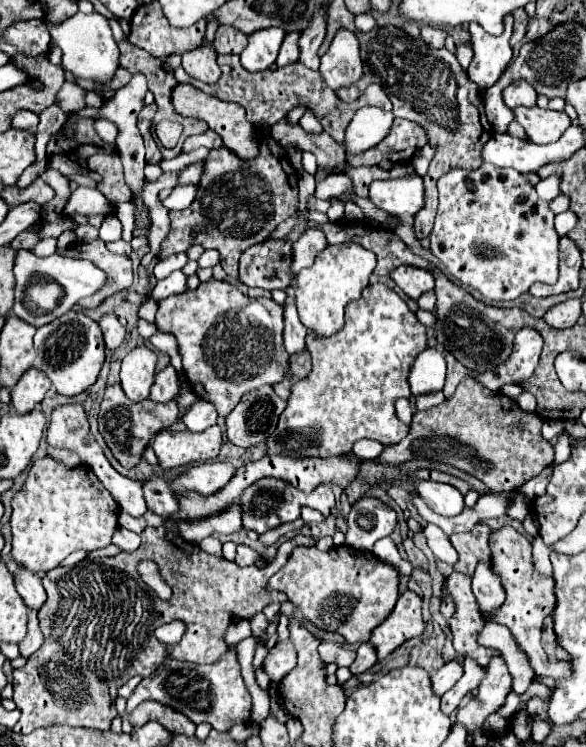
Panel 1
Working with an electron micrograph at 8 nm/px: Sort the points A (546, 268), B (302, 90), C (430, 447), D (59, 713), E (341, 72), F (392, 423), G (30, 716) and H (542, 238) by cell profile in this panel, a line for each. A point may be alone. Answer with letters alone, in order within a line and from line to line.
A H
B
C
D G
E
F

